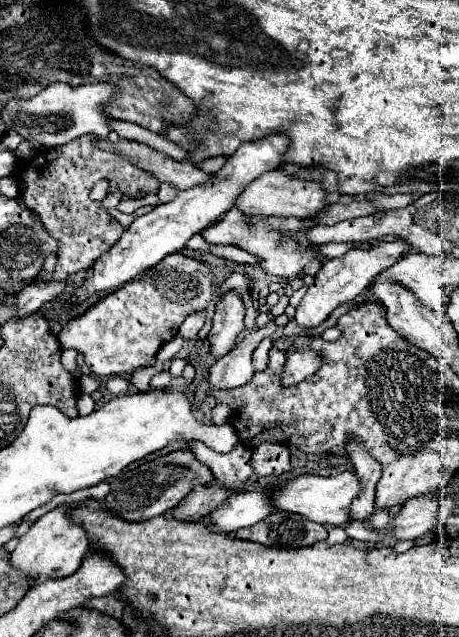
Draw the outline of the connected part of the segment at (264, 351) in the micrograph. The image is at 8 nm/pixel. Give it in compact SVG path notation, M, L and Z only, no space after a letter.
M264 338L260 344L258 344L258 348L254 350L254 354L252 354L252 364L254 364L254 368L256 370L264 370L266 368L266 364L268 364L268 350L272 348L272 340L270 338Z

